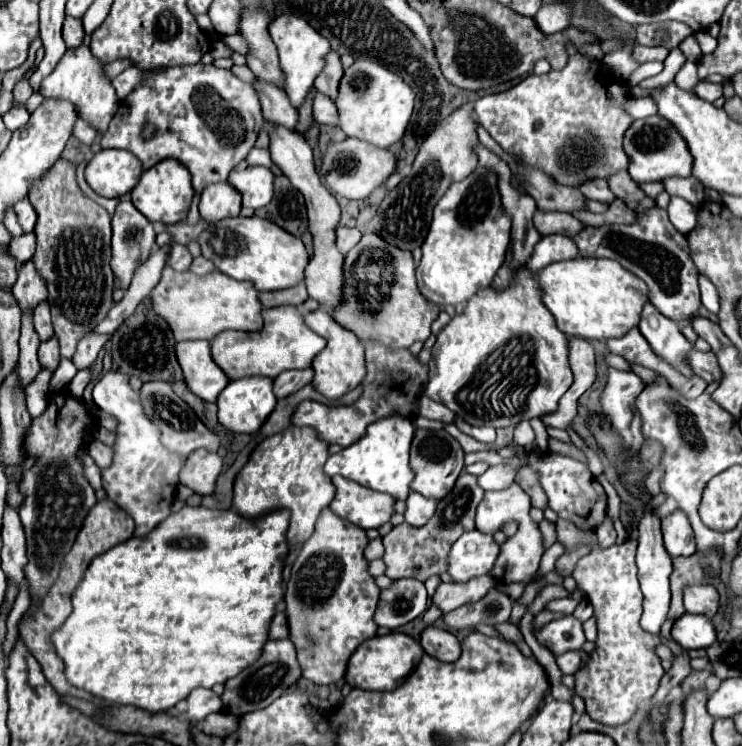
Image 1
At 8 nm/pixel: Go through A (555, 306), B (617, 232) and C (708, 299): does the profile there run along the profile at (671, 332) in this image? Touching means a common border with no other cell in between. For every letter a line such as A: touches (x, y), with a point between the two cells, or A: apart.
A: touches (639, 313)
B: touches (662, 313)
C: apart

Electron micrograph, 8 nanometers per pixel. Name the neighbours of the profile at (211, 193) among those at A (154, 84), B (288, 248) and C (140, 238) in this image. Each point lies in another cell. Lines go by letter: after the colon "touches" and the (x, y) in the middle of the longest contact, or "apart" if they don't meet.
A: touches (213, 182)
B: touches (224, 218)
C: apart

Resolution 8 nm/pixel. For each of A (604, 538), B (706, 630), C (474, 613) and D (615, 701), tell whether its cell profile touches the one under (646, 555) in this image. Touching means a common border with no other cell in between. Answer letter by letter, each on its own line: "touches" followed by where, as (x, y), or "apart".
A: apart
B: touches (676, 641)
C: apart
D: touches (642, 597)

